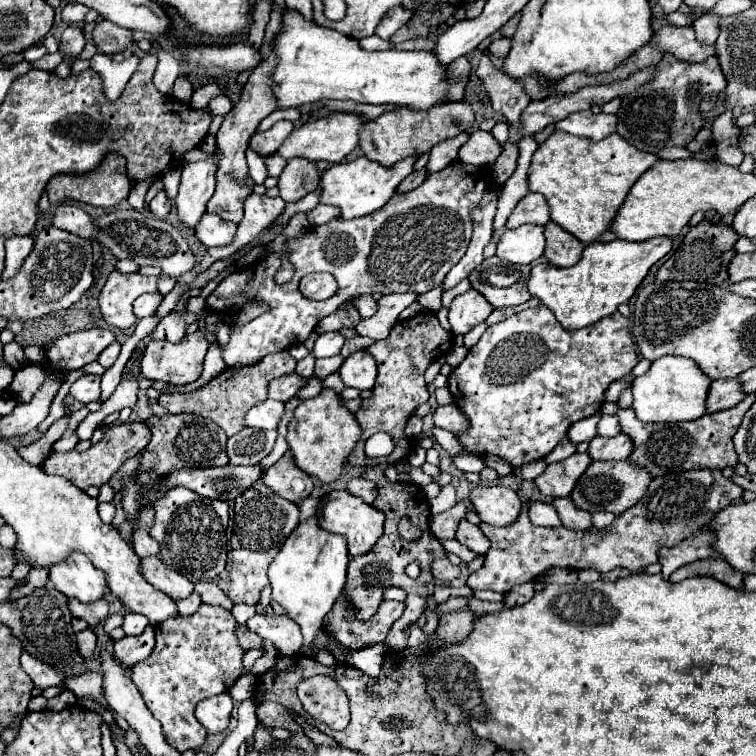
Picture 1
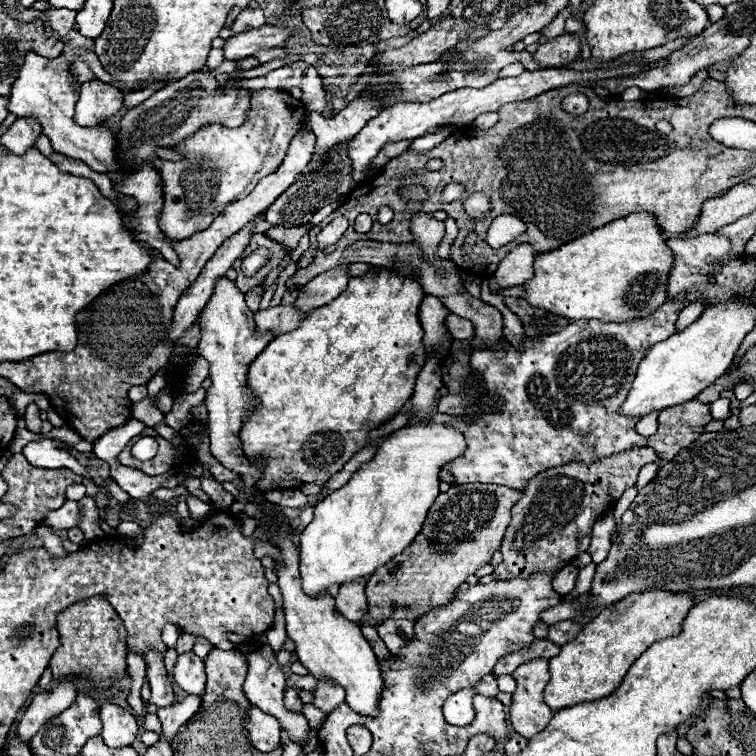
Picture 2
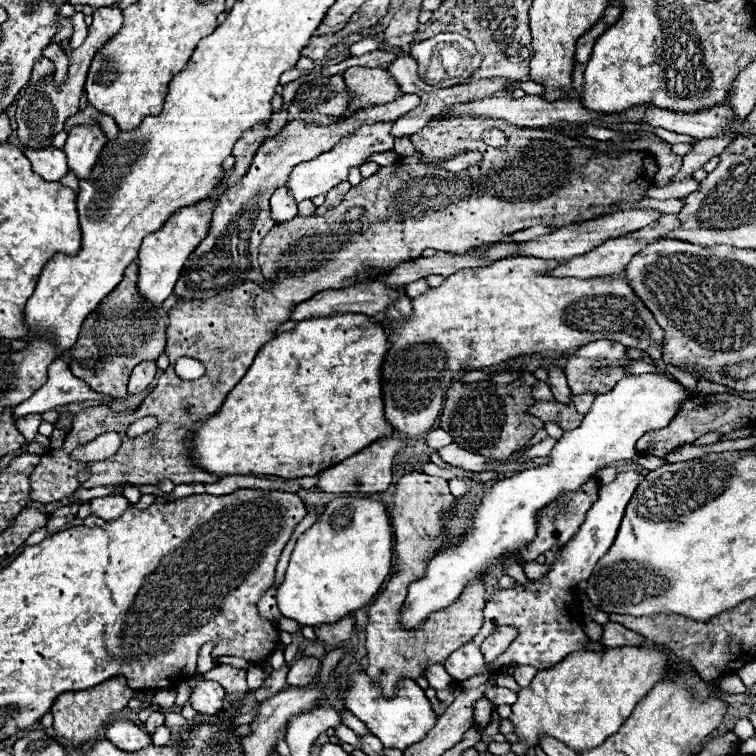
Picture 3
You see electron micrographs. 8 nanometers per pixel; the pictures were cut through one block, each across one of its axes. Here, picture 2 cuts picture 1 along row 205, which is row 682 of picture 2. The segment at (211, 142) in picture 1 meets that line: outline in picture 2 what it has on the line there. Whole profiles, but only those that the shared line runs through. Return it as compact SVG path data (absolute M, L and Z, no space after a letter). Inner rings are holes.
M192 652L178 656L178 662L174 666L174 680L186 694L202 696L204 688L206 688L204 660L200 660Z

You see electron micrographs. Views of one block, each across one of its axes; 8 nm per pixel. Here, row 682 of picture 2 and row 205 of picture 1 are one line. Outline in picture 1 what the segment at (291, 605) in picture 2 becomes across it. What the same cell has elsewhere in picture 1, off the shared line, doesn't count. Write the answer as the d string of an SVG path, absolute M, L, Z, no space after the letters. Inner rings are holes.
M358 156L352 162L340 162L336 166L330 166L322 174L322 180L320 180L320 186L322 186L320 202L342 208L342 214L340 214L342 218L360 218L364 214L372 214L390 200L390 196L396 192L398 184L414 170L414 162L416 162L416 158L410 156L406 160L400 160L394 168L384 168L384 166L368 160L366 156Z

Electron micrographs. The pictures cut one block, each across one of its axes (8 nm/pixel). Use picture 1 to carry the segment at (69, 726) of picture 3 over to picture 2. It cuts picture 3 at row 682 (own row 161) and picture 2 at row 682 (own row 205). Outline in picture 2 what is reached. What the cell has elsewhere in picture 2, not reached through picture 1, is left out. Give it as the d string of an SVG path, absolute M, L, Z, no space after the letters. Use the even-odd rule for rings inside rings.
M90 598L72 604L58 616L60 646L50 660L52 680L74 676L94 684L96 690L106 690L126 676L126 628L106 598Z

